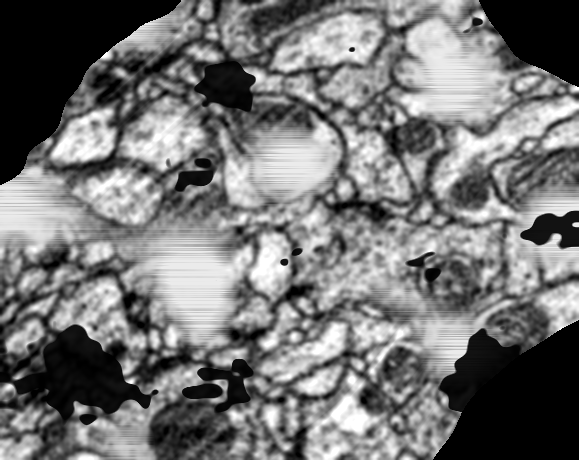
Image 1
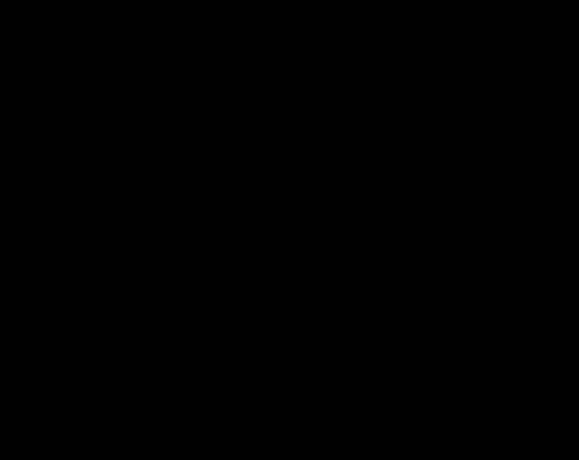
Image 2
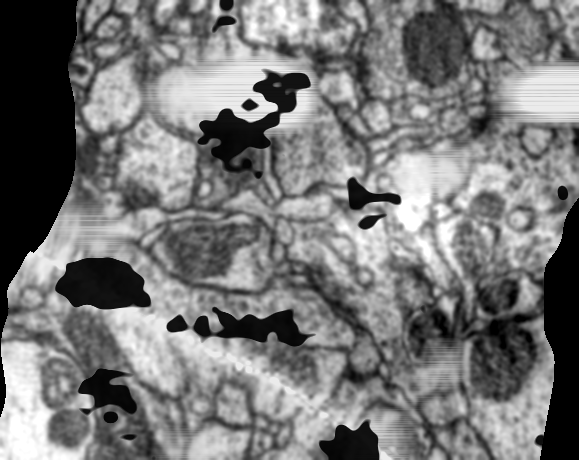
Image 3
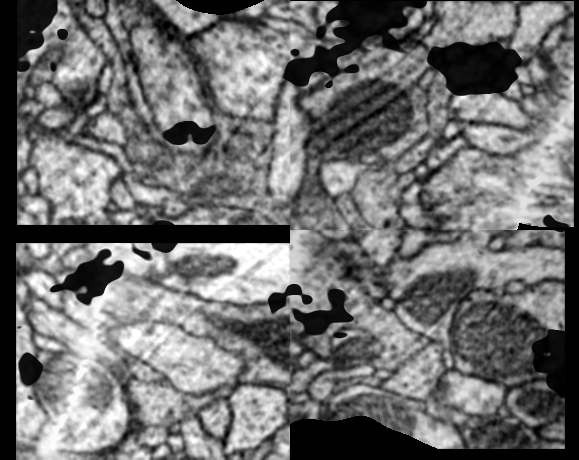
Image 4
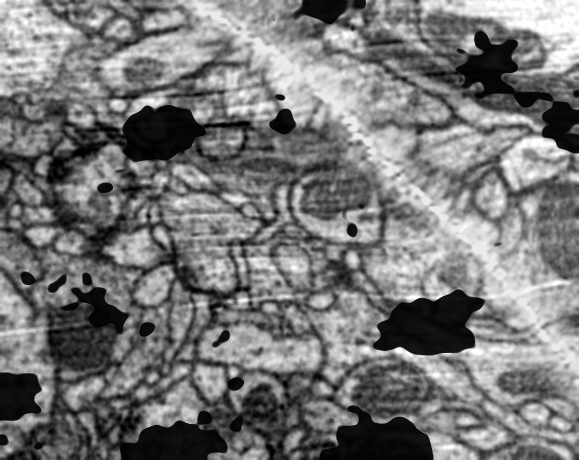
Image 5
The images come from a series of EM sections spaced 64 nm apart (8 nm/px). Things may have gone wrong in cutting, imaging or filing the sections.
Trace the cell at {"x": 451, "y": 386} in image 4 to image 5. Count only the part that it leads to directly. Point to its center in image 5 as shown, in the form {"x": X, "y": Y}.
{"x": 536, "y": 414}

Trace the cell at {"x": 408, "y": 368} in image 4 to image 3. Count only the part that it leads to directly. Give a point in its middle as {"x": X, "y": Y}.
{"x": 439, "y": 411}

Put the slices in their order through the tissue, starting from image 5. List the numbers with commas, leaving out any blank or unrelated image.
5, 3, 1, 4

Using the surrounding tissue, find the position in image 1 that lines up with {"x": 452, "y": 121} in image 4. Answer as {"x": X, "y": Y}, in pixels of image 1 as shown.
{"x": 264, "y": 392}

